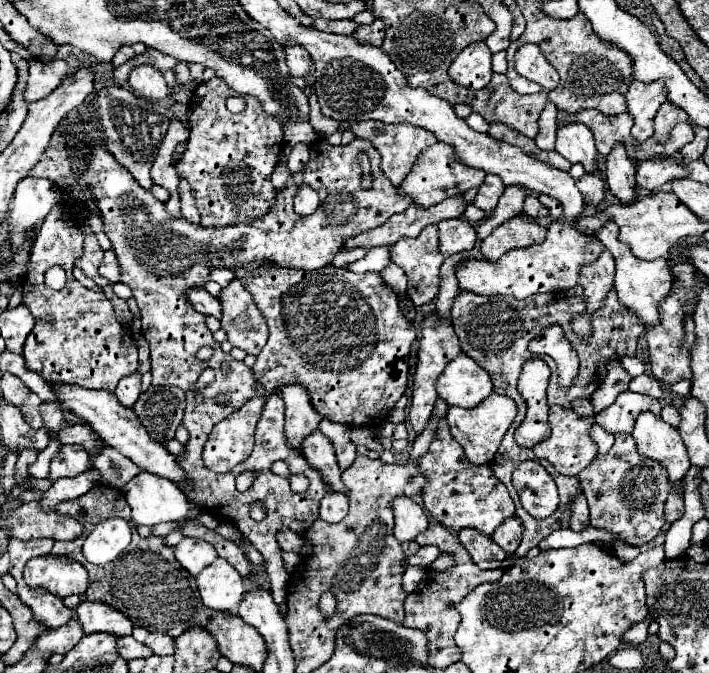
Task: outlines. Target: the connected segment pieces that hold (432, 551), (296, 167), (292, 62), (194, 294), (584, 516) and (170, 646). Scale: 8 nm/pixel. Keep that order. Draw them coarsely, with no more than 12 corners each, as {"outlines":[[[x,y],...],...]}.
{"outlines":[[[424,545],[416,555],[406,557],[406,565],[428,567],[438,555],[436,545]],[[300,143],[288,157],[292,181],[302,185],[308,145]],[[284,45],[294,77],[306,77],[312,57],[298,45]],[[202,287],[186,291],[198,313],[220,317],[220,301]],[[584,493],[572,501],[570,529],[588,525],[588,505]],[[150,633],[144,641],[156,655],[172,655],[170,635]]]}

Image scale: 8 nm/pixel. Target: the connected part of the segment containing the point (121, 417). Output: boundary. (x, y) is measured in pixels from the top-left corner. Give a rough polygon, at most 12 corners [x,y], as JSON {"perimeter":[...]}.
{"perimeter":[[52,385],[58,399],[144,471],[184,471],[114,393]]}

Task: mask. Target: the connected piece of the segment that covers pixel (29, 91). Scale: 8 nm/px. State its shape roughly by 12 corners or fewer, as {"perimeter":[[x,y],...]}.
{"perimeter":[[62,59],[30,61],[26,99],[50,95],[68,75]]}

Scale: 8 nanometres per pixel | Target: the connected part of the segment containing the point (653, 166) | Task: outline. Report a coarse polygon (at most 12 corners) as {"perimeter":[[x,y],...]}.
{"perimeter":[[674,159],[636,165],[636,187],[654,191],[668,179],[688,177]]}

